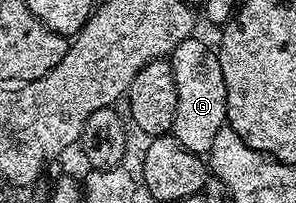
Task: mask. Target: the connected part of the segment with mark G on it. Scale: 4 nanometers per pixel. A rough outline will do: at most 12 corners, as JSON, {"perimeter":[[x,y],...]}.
{"perimeter":[[187,37],[169,58],[173,135],[207,155],[227,125],[218,52]]}

